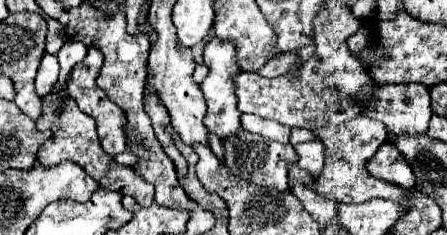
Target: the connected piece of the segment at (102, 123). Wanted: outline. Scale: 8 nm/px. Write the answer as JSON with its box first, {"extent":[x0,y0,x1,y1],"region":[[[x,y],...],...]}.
{"extent":[68,46,126,156],"region":[[[90,46],[90,48],[88,48],[88,56],[86,56],[80,64],[74,66],[74,70],[72,70],[70,78],[68,78],[68,92],[70,92],[70,96],[72,96],[74,100],[78,100],[80,110],[86,112],[88,116],[92,116],[92,118],[96,120],[102,148],[104,148],[108,154],[118,156],[120,152],[126,150],[126,134],[124,134],[126,114],[124,114],[124,110],[122,110],[118,104],[114,104],[114,102],[106,96],[106,92],[102,92],[102,88],[96,86],[96,76],[98,76],[98,72],[100,72],[100,68],[102,68],[102,62],[104,62],[102,54]]]}

